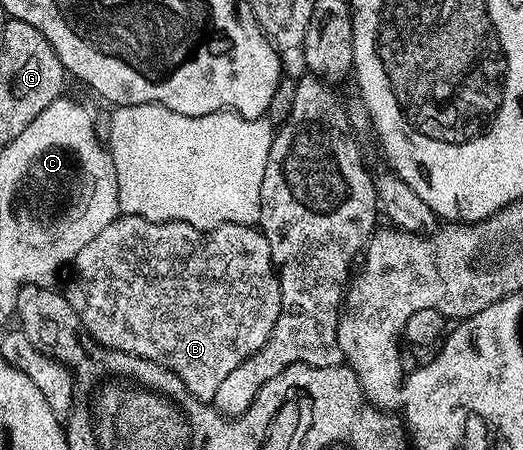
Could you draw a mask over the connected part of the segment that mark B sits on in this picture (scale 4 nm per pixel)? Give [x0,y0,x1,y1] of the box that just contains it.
[65,214,281,401]

